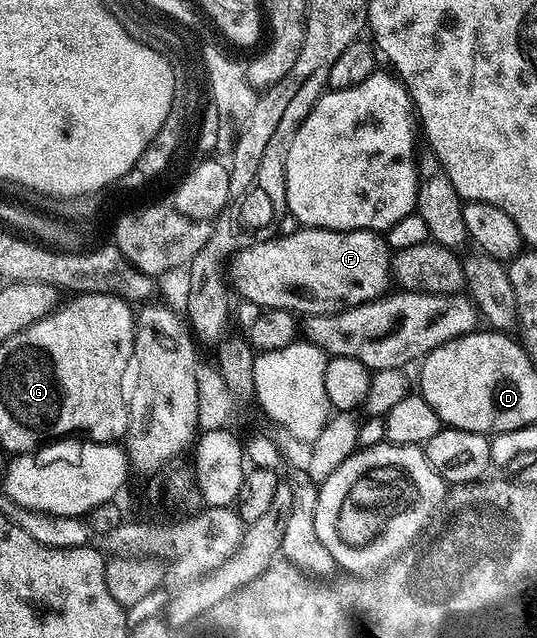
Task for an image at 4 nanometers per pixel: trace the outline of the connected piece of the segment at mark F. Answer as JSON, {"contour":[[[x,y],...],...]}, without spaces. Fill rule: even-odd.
{"contour":[[[301,227],[296,229],[290,235],[278,234],[276,237],[263,241],[262,244],[251,245],[249,248],[243,248],[228,260],[227,263],[227,279],[231,284],[232,290],[238,291],[240,298],[247,302],[254,302],[255,305],[262,309],[274,307],[275,309],[283,309],[284,311],[292,311],[294,313],[303,314],[306,317],[315,315],[335,315],[339,311],[346,311],[360,303],[366,303],[372,299],[379,298],[380,295],[386,294],[387,288],[390,286],[391,276],[389,273],[389,261],[391,252],[388,243],[376,231],[324,231],[318,227]]]}

